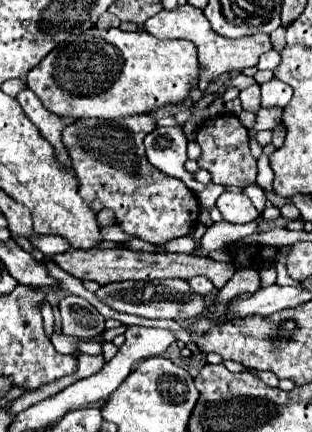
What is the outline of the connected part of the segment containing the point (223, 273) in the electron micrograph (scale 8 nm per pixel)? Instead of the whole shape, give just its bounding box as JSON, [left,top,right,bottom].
[51,249,235,289]

